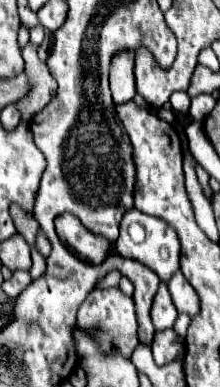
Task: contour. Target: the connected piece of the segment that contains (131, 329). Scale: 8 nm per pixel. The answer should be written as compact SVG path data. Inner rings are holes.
M107 287L107 289L93 289L87 299L81 303L79 311L77 311L77 319L79 319L79 325L89 331L89 329L101 329L101 331L95 331L95 337L99 339L101 347L103 343L107 345L109 349L109 343L111 347L117 347L119 353L123 357L129 359L129 355L133 353L133 349L137 347L139 339L137 339L137 315L135 315L135 303L129 295L125 295L119 287Z

